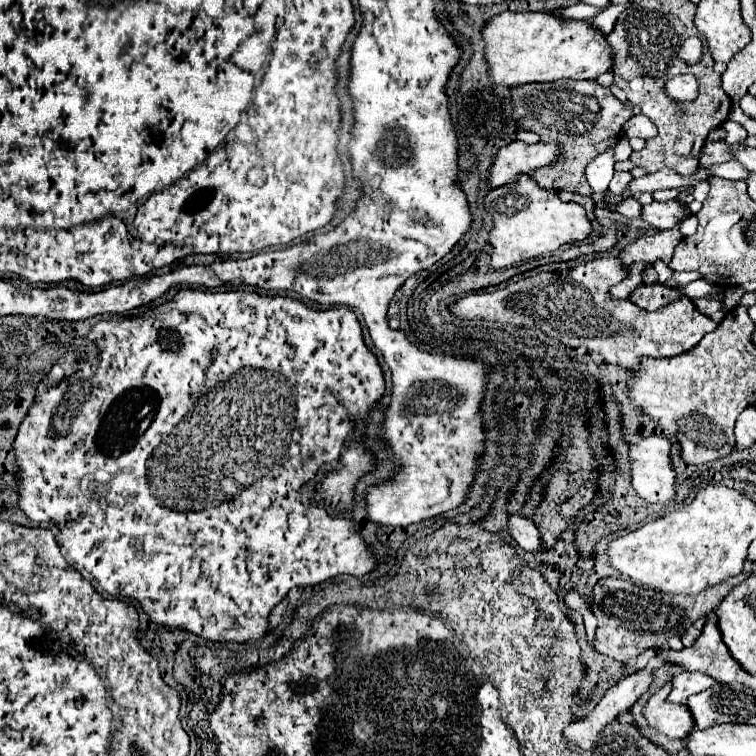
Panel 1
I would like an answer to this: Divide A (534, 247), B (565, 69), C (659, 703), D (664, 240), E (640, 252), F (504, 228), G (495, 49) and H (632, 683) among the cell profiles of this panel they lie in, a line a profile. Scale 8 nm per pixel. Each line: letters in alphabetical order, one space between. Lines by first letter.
A F
B G
C
D E
H

